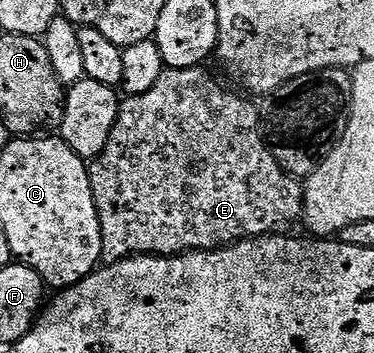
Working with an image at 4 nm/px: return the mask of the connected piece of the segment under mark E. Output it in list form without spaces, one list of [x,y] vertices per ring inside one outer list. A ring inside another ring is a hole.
[[[164,68],[161,79],[149,91],[140,97],[127,97],[120,104],[119,114],[115,120],[109,141],[101,151],[99,157],[94,158],[90,166],[91,190],[97,207],[97,215],[101,223],[103,236],[102,260],[107,263],[124,261],[126,257],[136,255],[154,255],[156,257],[174,257],[202,251],[204,249],[222,249],[225,245],[233,245],[237,241],[246,241],[248,237],[266,237],[279,235],[290,227],[294,221],[298,222],[303,216],[303,185],[296,178],[279,166],[277,159],[267,149],[263,141],[263,134],[259,128],[259,110],[250,105],[243,97],[235,93],[226,93],[209,74],[206,68],[168,69]]]

